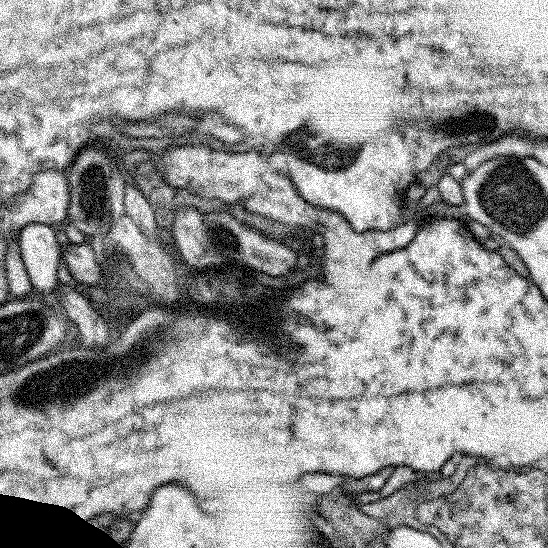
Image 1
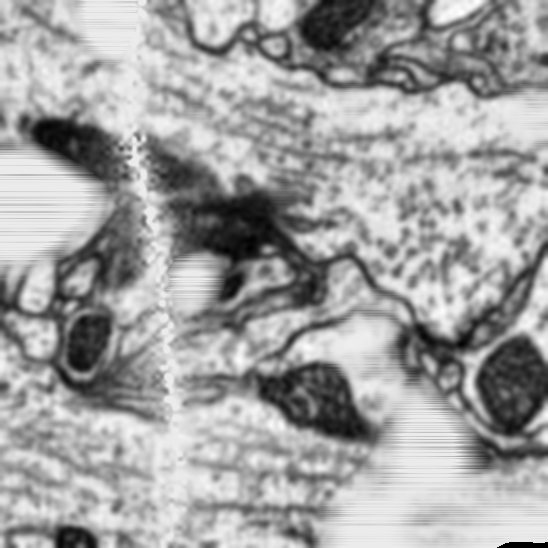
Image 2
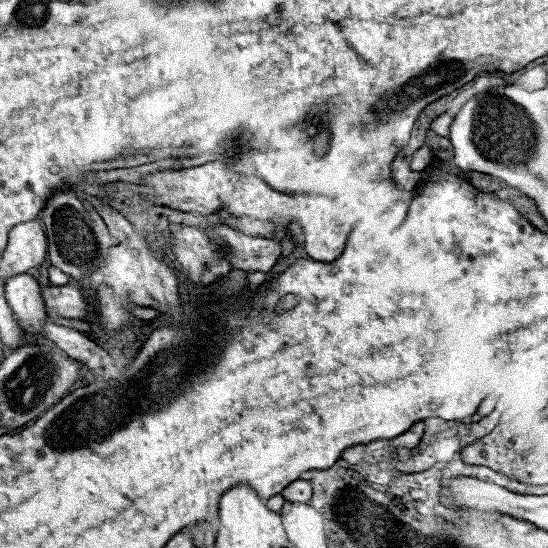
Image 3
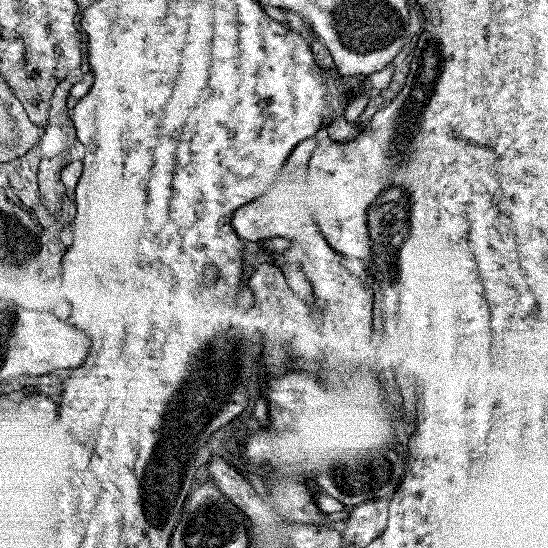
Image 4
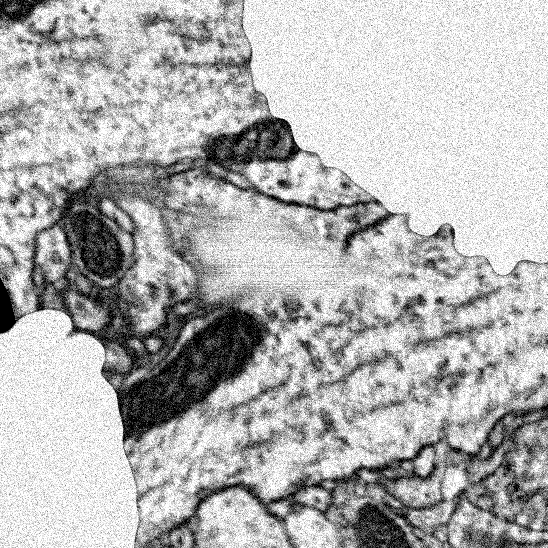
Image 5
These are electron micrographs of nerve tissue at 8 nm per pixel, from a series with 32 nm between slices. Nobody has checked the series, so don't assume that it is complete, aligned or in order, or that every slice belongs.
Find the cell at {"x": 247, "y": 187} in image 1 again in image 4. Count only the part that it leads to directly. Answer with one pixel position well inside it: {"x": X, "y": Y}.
{"x": 347, "y": 310}

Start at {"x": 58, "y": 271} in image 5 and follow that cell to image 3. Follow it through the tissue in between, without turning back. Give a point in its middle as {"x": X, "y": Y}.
{"x": 26, "y": 249}

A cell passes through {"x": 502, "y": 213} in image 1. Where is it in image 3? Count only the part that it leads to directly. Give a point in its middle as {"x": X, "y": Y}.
{"x": 539, "y": 141}

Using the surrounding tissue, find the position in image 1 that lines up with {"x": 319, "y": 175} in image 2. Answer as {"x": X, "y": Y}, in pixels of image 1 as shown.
{"x": 310, "y": 378}

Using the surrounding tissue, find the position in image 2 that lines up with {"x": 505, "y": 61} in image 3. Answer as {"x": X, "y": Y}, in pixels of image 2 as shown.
{"x": 528, "y": 461}

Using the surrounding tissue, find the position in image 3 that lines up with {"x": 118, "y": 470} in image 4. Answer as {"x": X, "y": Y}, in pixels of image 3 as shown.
{"x": 108, "y": 476}

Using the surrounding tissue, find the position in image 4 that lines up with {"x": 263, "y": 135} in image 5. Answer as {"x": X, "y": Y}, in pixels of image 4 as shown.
{"x": 394, "y": 229}

